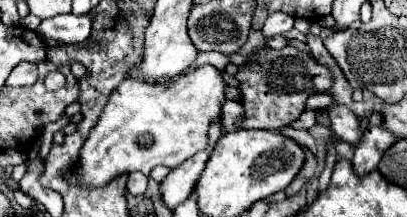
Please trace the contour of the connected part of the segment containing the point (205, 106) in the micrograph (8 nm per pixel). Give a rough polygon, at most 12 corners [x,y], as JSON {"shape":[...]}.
{"shape":[[197,66],[169,84],[125,80],[71,186],[177,168],[207,148],[225,82]]}

